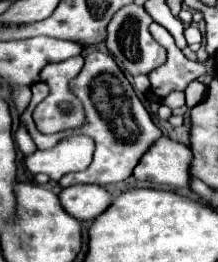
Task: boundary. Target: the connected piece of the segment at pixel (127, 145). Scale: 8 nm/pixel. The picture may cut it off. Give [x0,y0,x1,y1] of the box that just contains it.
[21,50,161,186]

